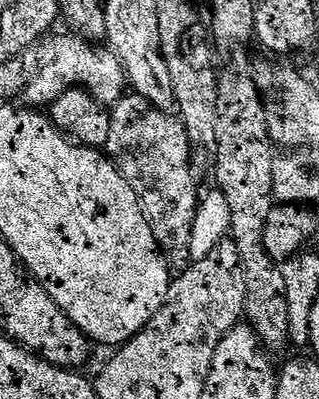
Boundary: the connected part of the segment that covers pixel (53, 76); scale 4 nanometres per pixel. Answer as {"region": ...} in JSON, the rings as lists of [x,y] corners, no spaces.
{"region":[[[65,34],[50,48],[50,60],[42,64],[39,72],[35,71],[26,85],[24,100],[30,106],[49,106],[62,94],[73,88],[84,88],[107,106],[118,103],[128,92],[128,79],[125,66],[117,53],[106,46],[99,46],[79,36]]]}

